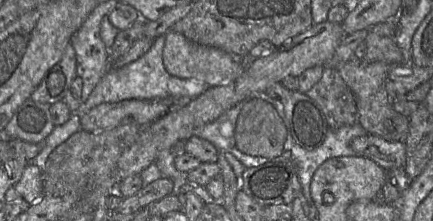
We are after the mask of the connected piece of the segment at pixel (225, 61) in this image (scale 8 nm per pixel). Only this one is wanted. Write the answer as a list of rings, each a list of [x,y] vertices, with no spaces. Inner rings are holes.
[[[171,29],[165,34],[162,55],[164,67],[169,74],[182,79],[200,80],[210,87],[227,85],[240,77],[246,69],[226,51],[195,43]]]

